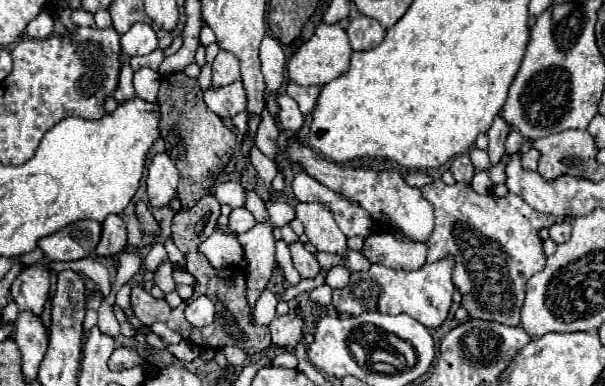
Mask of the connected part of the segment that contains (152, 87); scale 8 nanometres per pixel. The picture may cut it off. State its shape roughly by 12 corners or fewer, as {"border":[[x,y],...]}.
{"border":[[142,67],[134,73],[138,97],[154,101],[160,87],[160,75]]}

